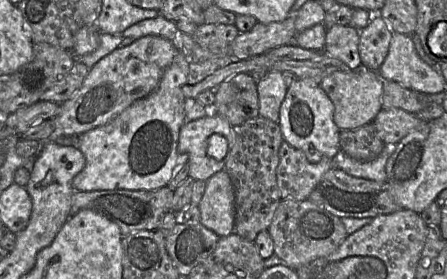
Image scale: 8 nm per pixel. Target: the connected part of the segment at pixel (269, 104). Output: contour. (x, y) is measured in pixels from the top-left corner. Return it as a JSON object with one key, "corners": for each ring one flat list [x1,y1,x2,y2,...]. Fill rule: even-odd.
{"corners":[[271,71,257,84,259,115,279,122,280,108,287,93,282,72]]}

